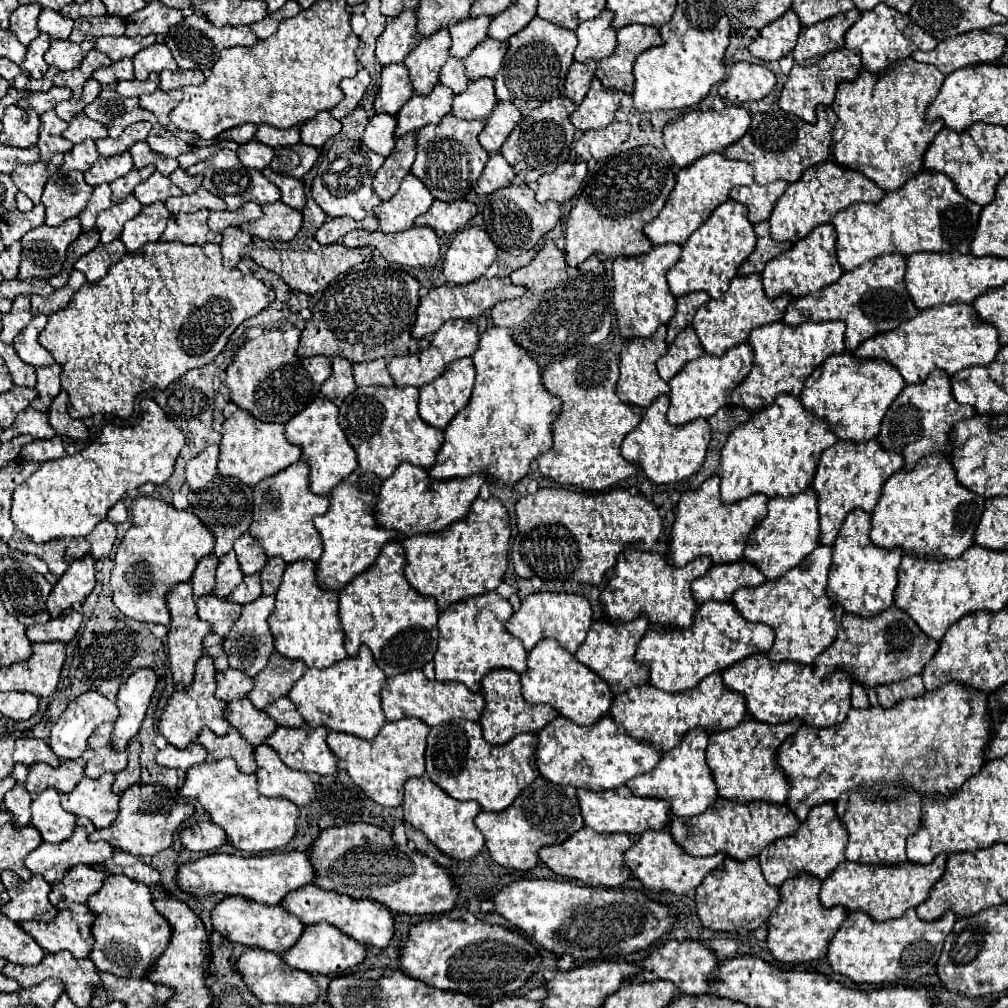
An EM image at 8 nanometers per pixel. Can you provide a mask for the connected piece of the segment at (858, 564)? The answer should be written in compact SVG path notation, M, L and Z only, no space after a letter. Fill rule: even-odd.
M854 509L852 513L848 513L832 547L832 565L828 573L828 597L840 603L846 613L854 613L866 619L892 605L894 589L898 585L898 563L902 559L900 549L886 551L872 545L868 533L870 515L862 509Z

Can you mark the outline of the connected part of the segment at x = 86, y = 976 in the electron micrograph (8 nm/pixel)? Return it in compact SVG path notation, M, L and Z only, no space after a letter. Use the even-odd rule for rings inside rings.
M60 951L60 953L48 953L44 955L44 959L34 965L34 967L24 967L24 965L14 965L14 963L6 963L4 967L4 977L8 979L16 979L20 983L20 987L28 989L28 987L34 987L38 983L42 983L44 979L48 977L54 977L54 979L60 979L64 983L64 991L68 993L68 997L72 999L74 1005L78 1007L88 1007L90 1001L92 1001L92 989L100 983L100 975L96 971L96 967L92 965L92 961L86 957L86 959L76 959L70 951Z

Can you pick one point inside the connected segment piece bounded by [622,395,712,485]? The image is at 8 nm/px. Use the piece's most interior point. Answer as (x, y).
(666, 454)

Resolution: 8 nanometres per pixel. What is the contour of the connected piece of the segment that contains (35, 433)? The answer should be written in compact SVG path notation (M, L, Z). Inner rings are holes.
M32 407L22 411L16 417L16 421L8 429L4 429L2 441L10 441L12 437L22 435L22 433L30 433L34 439L52 439L56 435L48 423L48 413L36 411Z

